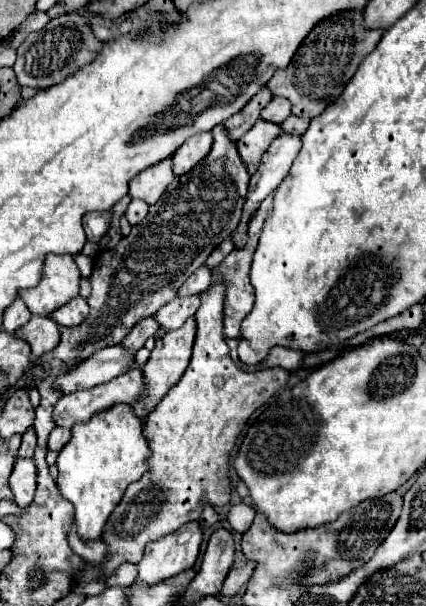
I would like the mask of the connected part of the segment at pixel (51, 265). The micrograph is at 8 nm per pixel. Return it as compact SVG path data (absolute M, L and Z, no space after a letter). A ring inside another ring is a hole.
M46 255L42 279L32 289L20 289L18 297L32 315L50 317L52 311L66 305L78 295L80 271L72 255Z

